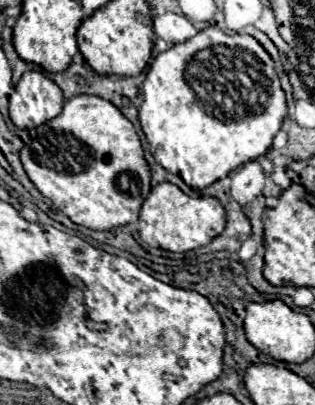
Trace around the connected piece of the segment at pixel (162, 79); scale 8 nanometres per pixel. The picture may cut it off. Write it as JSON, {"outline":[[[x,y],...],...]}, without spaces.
{"outline":[[[214,26],[200,30],[194,38],[176,44],[166,52],[160,52],[142,84],[142,104],[138,110],[140,126],[154,160],[168,172],[178,174],[190,188],[202,190],[230,174],[240,164],[266,154],[286,116],[284,90],[272,64],[274,60],[256,38],[226,34]]]}

